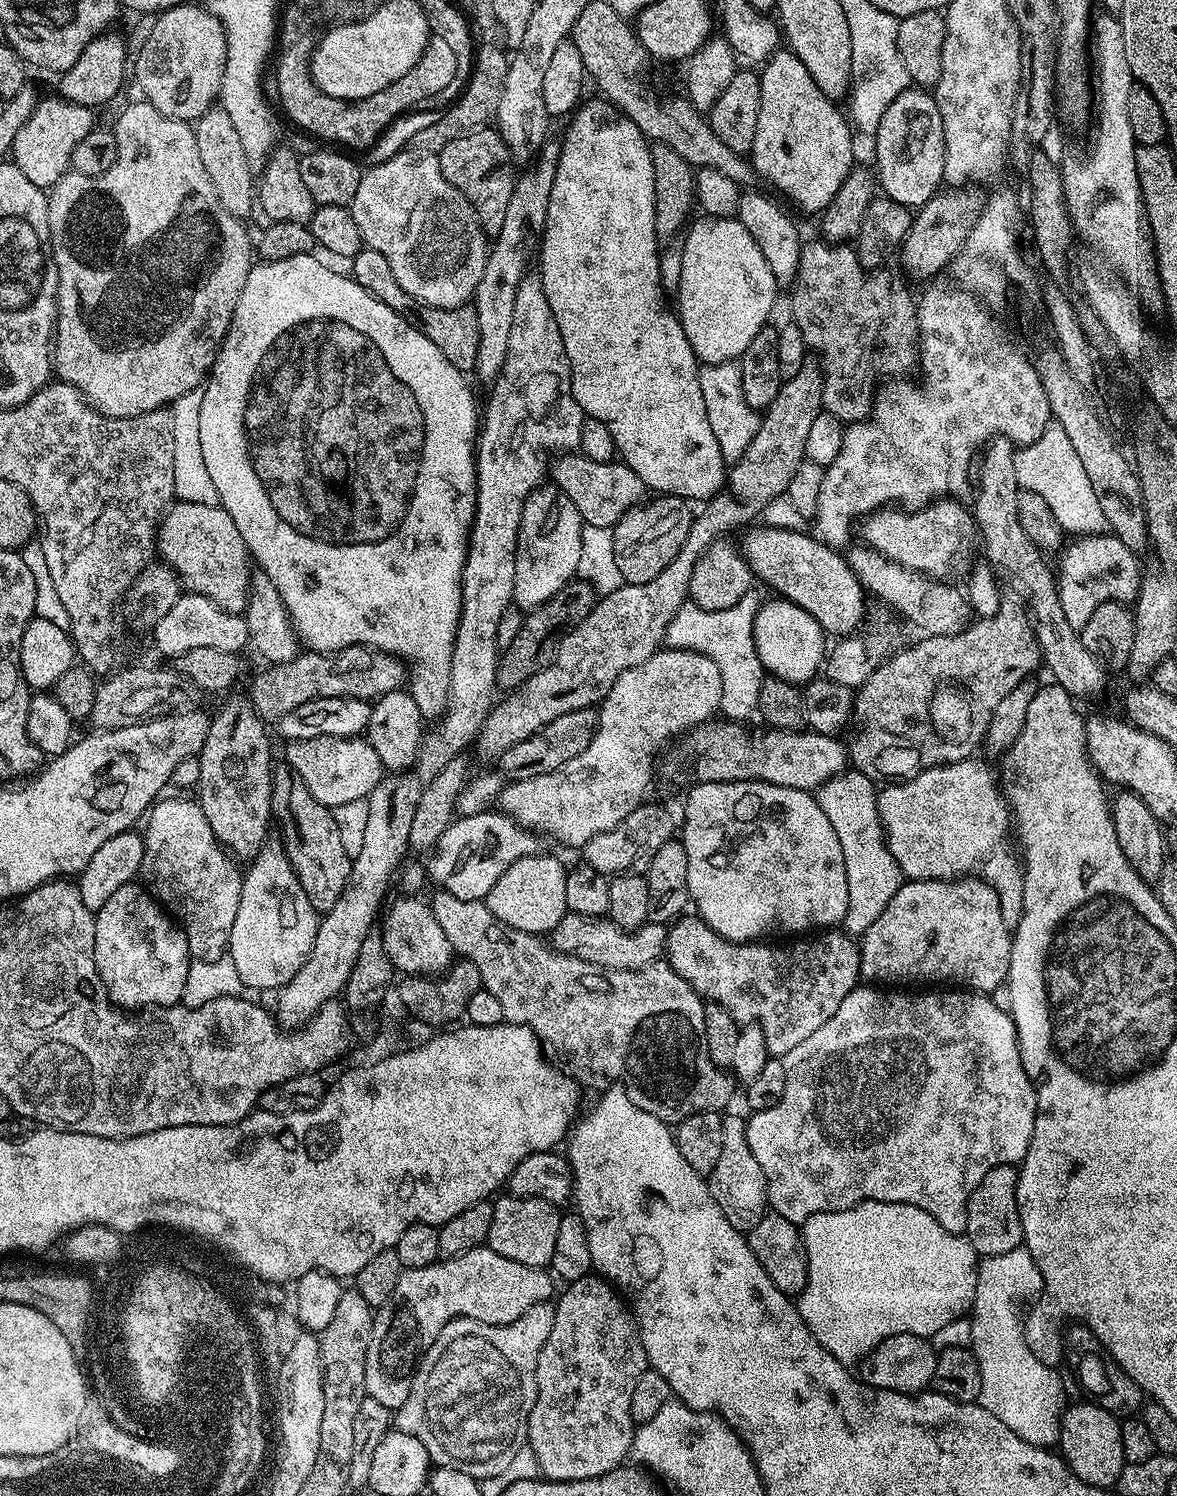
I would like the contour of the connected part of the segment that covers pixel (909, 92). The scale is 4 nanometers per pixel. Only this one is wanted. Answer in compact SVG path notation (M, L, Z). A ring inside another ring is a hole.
M910 86L882 114L874 137L878 184L883 195L896 204L915 210L941 191L944 178L944 131L935 95L920 86Z

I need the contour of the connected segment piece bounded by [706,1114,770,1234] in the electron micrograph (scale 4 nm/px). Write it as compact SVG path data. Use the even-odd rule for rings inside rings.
M742 1115L724 1116L722 1122L722 1155L718 1157L718 1166L706 1177L708 1189L712 1191L714 1202L726 1214L730 1226L742 1233L747 1233L769 1211L768 1183L766 1174L762 1174L762 1166L758 1166L758 1158L750 1151L750 1142L746 1142L746 1120Z

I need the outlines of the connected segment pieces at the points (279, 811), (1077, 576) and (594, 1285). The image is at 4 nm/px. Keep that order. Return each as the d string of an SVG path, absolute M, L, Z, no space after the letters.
M281 766L272 774L272 814L275 823L280 823L279 839L284 845L284 853L296 872L298 882L302 882L302 890L306 890L306 898L310 898L310 906L317 914L327 914L334 906L334 902L338 902L344 887L348 885L352 869L352 857L346 854L346 849L342 846L338 822L334 822L332 809L322 806L318 798L314 798L314 794L306 790L304 783L291 768Z
M1115 534L1082 536L1073 541L1061 551L1063 554L1056 565L1056 590L1070 626L1079 629L1082 618L1087 618L1096 609L1097 603L1108 600L1133 603L1144 574L1137 553Z
M599 1274L571 1281L555 1301L554 1330L536 1363L536 1401L528 1419L527 1447L532 1449L545 1480L585 1480L621 1467L632 1451L634 1425L630 1397L638 1378L649 1371L640 1325L621 1293Z

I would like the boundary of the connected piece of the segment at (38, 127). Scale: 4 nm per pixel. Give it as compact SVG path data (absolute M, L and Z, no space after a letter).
M42 98L38 101L34 114L30 114L26 126L22 126L22 130L18 130L14 137L10 153L11 163L16 164L18 170L22 170L22 174L26 174L30 182L34 182L34 186L45 190L50 190L63 176L68 175L74 149L94 127L93 109L72 104L63 98L55 99Z

